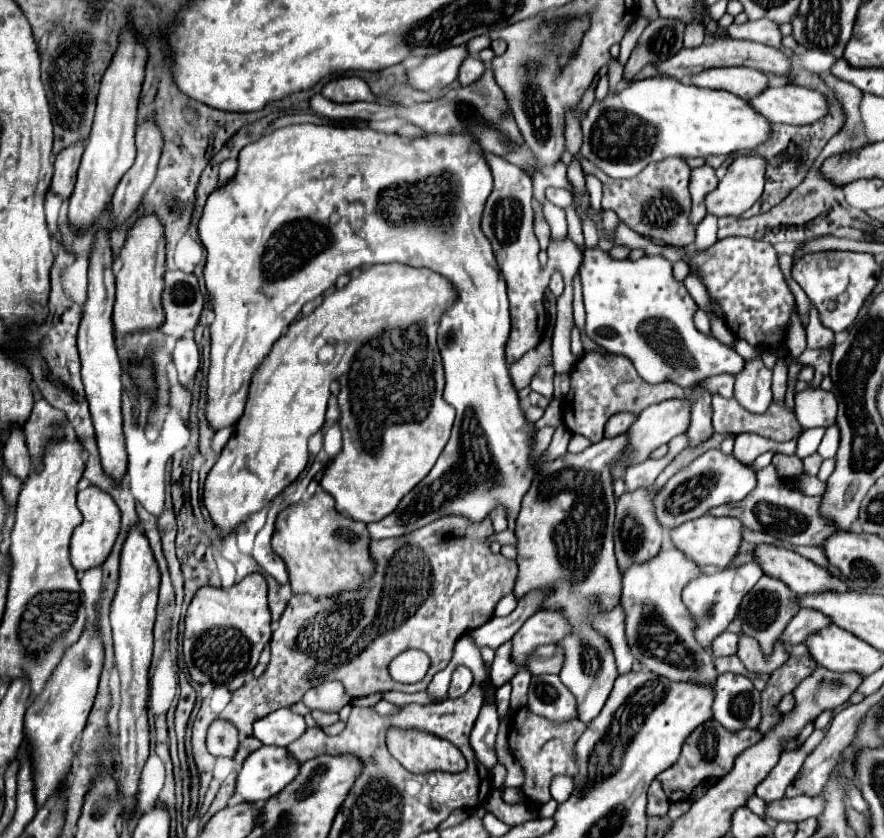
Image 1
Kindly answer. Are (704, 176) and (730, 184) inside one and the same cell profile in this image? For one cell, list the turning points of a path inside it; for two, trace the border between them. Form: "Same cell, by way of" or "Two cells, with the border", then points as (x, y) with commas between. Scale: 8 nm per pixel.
Two cells, with the border (708, 214), (708, 210), (706, 210), (706, 204), (704, 204), (704, 198), (710, 192), (712, 192), (712, 190), (716, 189), (720, 176)

